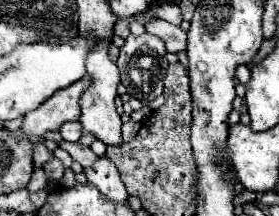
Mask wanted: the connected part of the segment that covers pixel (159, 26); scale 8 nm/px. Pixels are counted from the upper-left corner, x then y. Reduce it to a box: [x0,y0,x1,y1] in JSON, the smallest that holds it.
[145,18,187,52]

